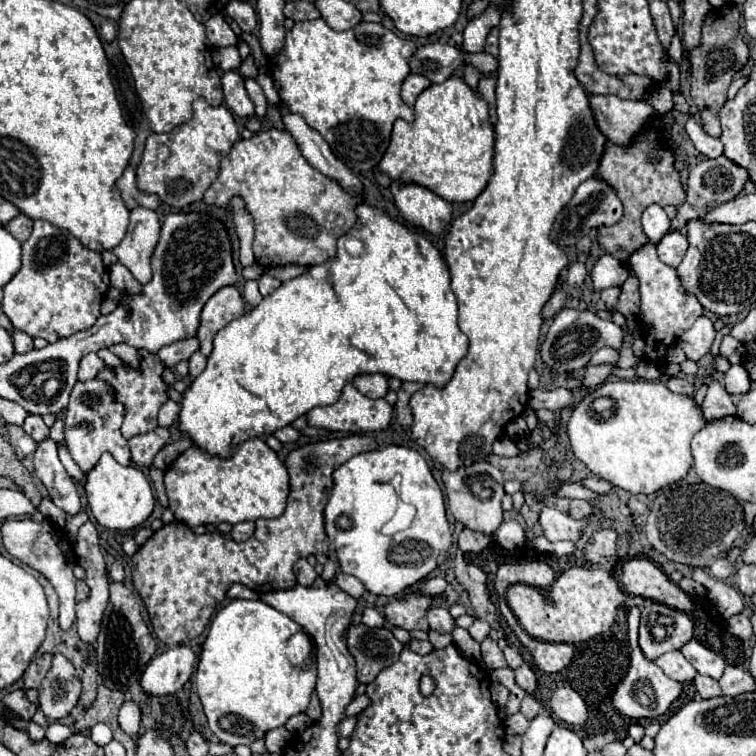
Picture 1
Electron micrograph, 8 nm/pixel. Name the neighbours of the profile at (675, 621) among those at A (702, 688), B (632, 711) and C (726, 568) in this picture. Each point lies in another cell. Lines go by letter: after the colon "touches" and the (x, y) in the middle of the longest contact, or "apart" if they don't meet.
A: apart
B: touches (644, 655)
C: apart

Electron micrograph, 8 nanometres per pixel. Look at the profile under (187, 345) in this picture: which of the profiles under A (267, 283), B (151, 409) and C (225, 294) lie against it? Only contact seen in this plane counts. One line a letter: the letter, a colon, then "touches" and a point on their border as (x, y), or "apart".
A: apart
B: touches (160, 361)
C: touches (198, 342)

